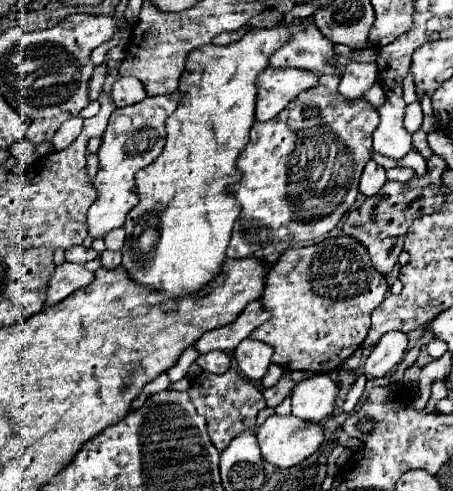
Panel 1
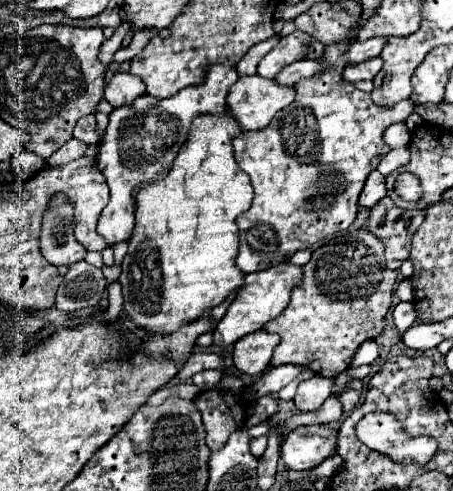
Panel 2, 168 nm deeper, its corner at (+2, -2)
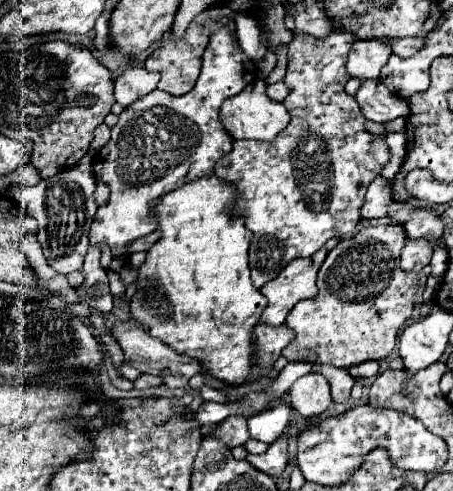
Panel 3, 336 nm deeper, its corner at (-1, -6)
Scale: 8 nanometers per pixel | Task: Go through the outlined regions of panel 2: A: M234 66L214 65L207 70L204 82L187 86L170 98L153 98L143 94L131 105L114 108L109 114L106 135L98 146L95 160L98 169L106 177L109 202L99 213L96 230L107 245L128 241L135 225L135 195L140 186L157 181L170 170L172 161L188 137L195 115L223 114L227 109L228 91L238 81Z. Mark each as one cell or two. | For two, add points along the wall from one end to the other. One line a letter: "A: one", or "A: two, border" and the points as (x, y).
A: one

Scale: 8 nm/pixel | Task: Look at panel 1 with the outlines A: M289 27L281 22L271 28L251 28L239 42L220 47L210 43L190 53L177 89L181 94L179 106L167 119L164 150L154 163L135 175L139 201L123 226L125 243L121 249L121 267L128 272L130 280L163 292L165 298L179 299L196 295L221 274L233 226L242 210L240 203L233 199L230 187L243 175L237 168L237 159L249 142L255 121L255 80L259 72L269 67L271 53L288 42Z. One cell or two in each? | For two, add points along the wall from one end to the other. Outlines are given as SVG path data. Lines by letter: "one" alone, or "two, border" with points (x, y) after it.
A: one

